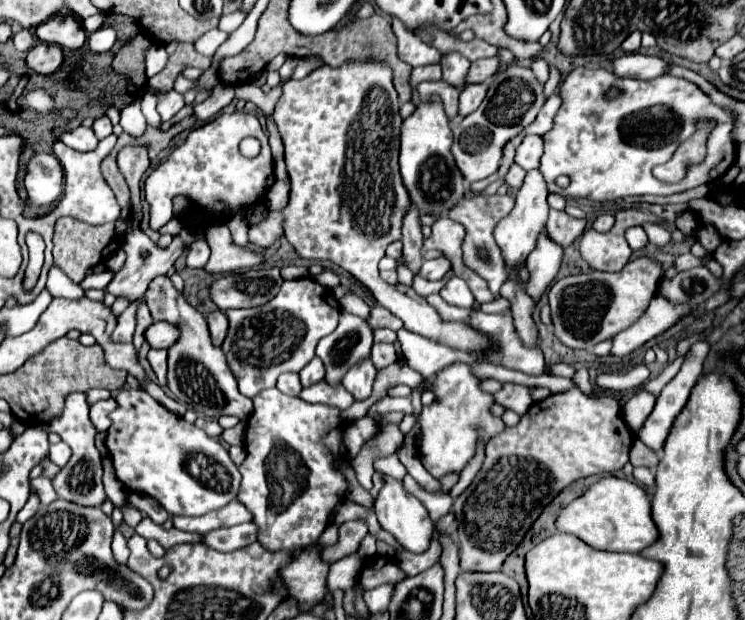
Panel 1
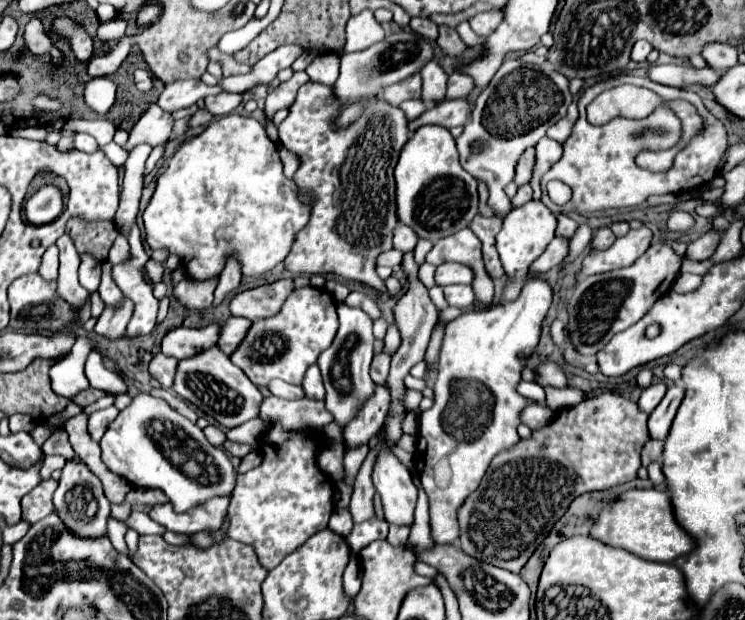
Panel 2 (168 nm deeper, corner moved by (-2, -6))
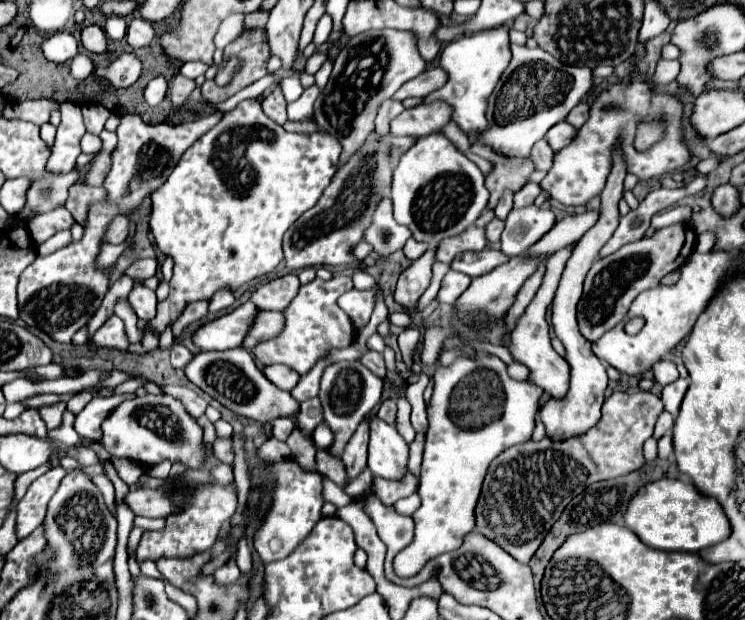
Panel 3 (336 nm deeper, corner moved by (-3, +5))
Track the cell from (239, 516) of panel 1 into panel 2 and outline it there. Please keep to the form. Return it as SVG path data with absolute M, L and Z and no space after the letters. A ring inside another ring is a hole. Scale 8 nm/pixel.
M215 497L201 507L195 507L195 511L173 513L171 503L165 503L155 505L149 511L149 517L173 533L195 535L199 531L219 531L227 517L227 505L229 497Z

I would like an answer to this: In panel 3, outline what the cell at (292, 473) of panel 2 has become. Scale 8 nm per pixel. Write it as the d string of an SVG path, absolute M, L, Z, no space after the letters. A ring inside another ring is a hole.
M284 460L272 466L272 474L274 474L274 488L272 488L274 504L254 538L256 552L266 564L286 558L310 534L314 524L320 520L320 510L324 504L322 476L318 472L304 472L296 462Z

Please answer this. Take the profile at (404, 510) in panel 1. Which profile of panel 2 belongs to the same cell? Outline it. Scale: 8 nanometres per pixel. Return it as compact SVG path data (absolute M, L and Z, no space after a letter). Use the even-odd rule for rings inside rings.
M393 453L379 455L373 469L373 483L383 501L385 521L399 527L411 527L417 487L413 485L409 471Z

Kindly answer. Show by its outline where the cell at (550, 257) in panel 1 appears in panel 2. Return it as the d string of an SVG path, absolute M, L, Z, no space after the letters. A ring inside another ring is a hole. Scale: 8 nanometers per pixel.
M531 275L525 283L519 299L511 303L503 303L497 307L489 307L485 311L469 311L461 317L453 319L445 327L445 337L439 353L437 379L433 385L435 403L429 411L423 411L419 417L419 443L415 467L419 471L421 485L429 497L431 507L431 535L435 543L453 543L459 535L457 525L457 509L465 501L465 497L479 487L481 477L485 475L491 459L503 451L513 447L519 441L517 425L519 413L531 401L521 397L515 387L521 381L521 371L527 367L527 357L535 353L541 335L541 321L545 319L553 301L553 291L545 279Z

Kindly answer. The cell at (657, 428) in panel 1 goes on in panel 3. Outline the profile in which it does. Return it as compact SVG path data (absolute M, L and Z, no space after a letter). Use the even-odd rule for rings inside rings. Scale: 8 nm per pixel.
M678 378L676 382L664 386L662 390L662 402L664 402L664 408L666 412L670 412L674 418L678 416L678 408L680 408L680 402L686 394L686 388L688 388L688 382L684 378Z

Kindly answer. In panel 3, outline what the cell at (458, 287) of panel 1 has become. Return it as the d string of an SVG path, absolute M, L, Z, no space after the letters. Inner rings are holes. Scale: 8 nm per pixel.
M450 270L444 278L442 278L442 286L440 286L440 292L438 292L438 300L442 304L454 304L458 300L458 296L470 286L470 276L462 274L462 272L456 272L456 270Z

